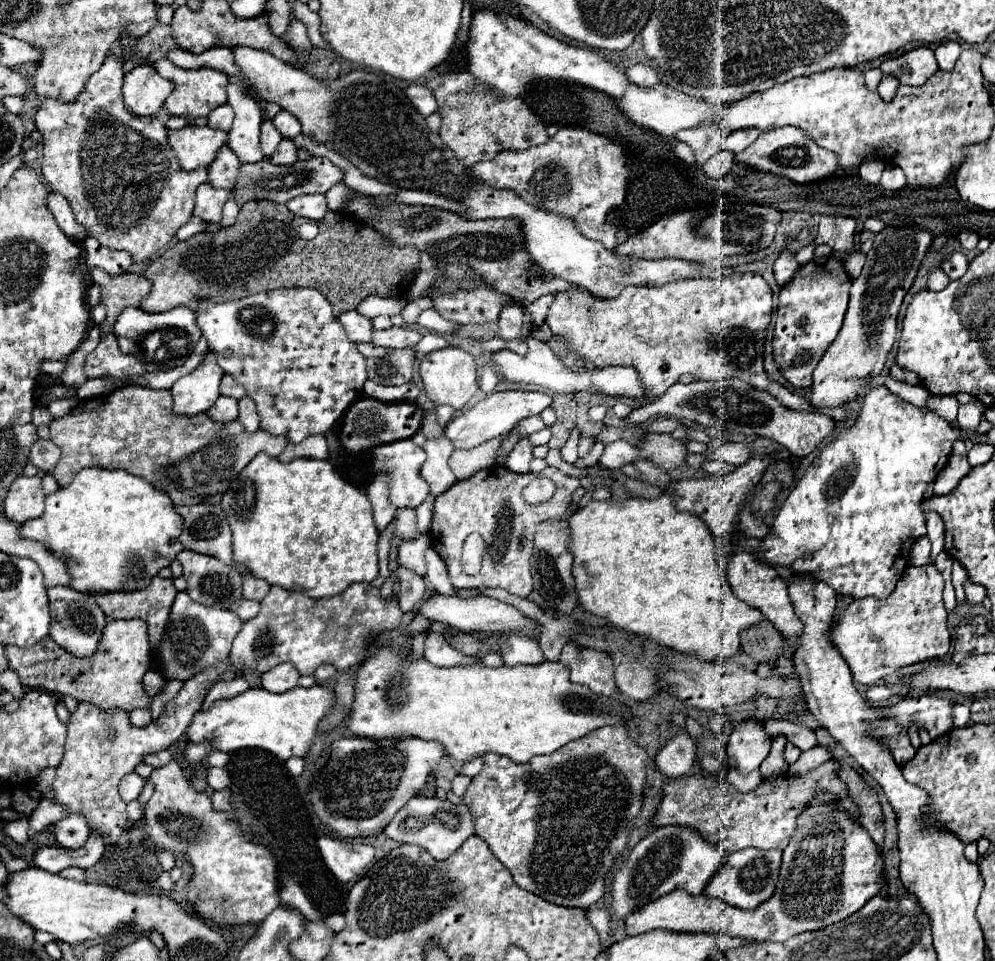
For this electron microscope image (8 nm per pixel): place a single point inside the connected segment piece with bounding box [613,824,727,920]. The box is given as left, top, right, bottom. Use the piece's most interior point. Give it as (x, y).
(675, 856)

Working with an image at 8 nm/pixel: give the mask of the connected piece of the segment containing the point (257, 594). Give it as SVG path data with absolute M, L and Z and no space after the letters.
M251 572L243 574L243 598L251 600L263 600L269 592L269 584L261 578L255 578Z

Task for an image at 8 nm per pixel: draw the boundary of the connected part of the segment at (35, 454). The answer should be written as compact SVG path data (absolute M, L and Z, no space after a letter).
M37 440L33 446L31 446L31 456L29 460L37 466L39 472L47 474L55 468L55 464L59 462L59 454L61 450L51 442L51 440Z

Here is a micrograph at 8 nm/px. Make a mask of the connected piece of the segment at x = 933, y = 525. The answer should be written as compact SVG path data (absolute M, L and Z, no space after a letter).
M925 510L925 518L927 518L927 534L930 539L931 558L934 561L939 552L943 552L943 520L935 510Z

